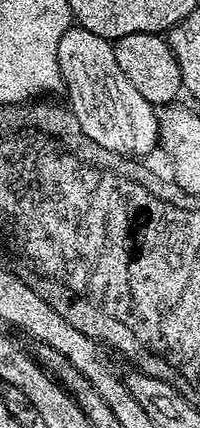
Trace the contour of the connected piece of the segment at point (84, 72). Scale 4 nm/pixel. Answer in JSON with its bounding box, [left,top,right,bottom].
[57,25,159,160]

